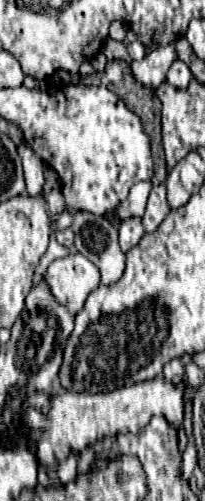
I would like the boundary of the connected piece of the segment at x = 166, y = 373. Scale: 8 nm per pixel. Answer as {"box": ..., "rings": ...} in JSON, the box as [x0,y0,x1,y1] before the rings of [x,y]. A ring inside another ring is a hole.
{"box":[163,359,185,379],"rings":[[[179,359],[169,361],[169,363],[165,365],[165,369],[163,369],[163,377],[165,377],[165,379],[181,379],[181,377],[185,377],[185,369],[183,369],[181,361],[179,361]]]}

